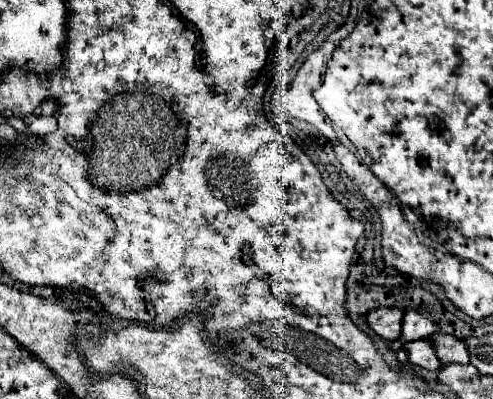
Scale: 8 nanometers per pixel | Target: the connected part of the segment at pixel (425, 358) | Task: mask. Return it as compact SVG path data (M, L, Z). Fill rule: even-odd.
M427 338L427 340L405 342L405 344L401 346L401 350L397 352L397 358L399 358L399 362L409 360L409 362L413 362L413 364L419 364L419 366L427 368L427 370L437 370L437 368L441 366L441 362L437 360L435 348L433 348L433 344L429 342L429 338ZM403 348L411 348L411 352L407 352L407 350L403 350Z

